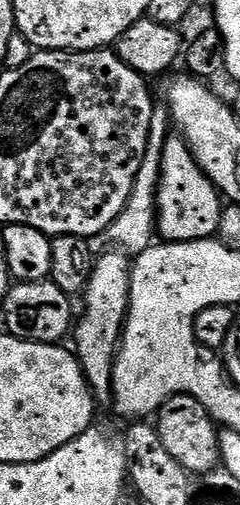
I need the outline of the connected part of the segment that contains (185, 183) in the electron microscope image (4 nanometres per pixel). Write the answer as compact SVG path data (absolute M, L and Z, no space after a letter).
M167 138L166 146L162 149L162 157L166 162L163 162L162 173L158 178L156 206L156 231L167 243L213 239L218 234L218 226L222 220L224 203L218 188L210 182L207 175L193 166L181 167L178 163L170 163L170 159L178 159L186 154L186 145L181 138Z

